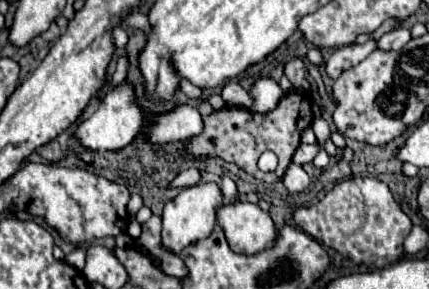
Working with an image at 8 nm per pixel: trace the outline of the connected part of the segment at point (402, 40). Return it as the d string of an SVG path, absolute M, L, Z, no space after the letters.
M397 28L397 30L391 30L391 32L383 34L377 40L377 48L379 50L401 50L409 40L411 40L409 30L407 28Z

